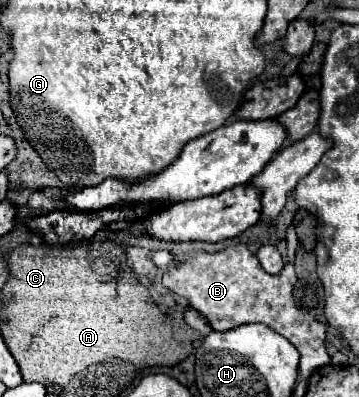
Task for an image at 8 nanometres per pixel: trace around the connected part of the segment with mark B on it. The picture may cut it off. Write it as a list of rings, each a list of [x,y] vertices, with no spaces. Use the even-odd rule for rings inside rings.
[[[243,243],[229,245],[217,253],[201,251],[191,255],[191,259],[175,259],[175,265],[163,273],[163,285],[175,295],[185,297],[191,309],[201,313],[213,331],[229,331],[245,323],[263,323],[283,335],[301,355],[301,379],[309,379],[315,369],[329,365],[331,357],[325,351],[325,325],[309,313],[303,313],[293,301],[295,283],[297,275],[293,265],[285,265],[283,275],[269,275]]]

